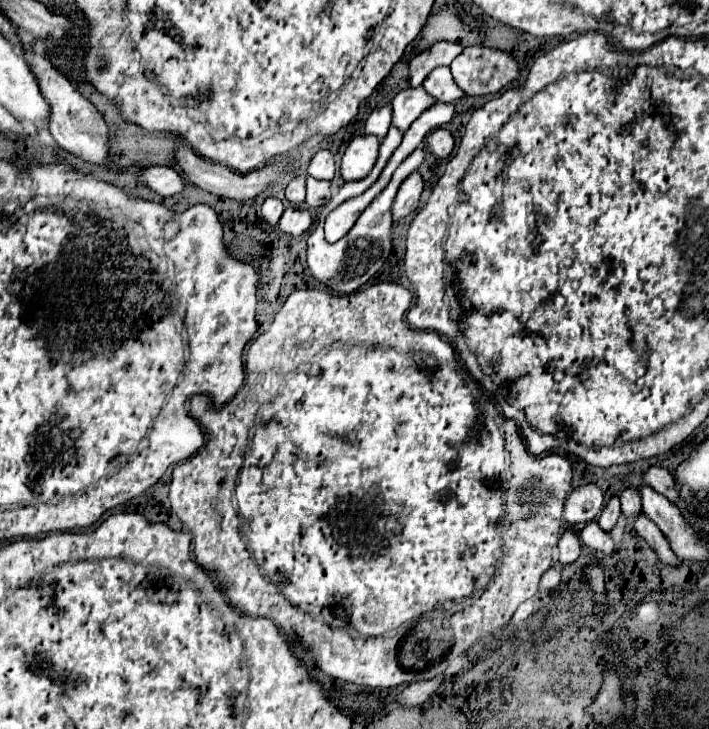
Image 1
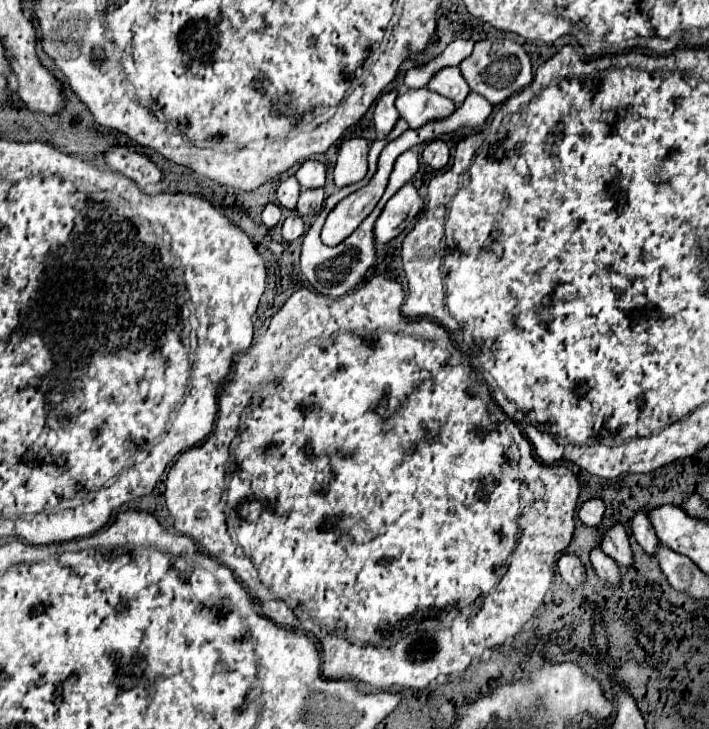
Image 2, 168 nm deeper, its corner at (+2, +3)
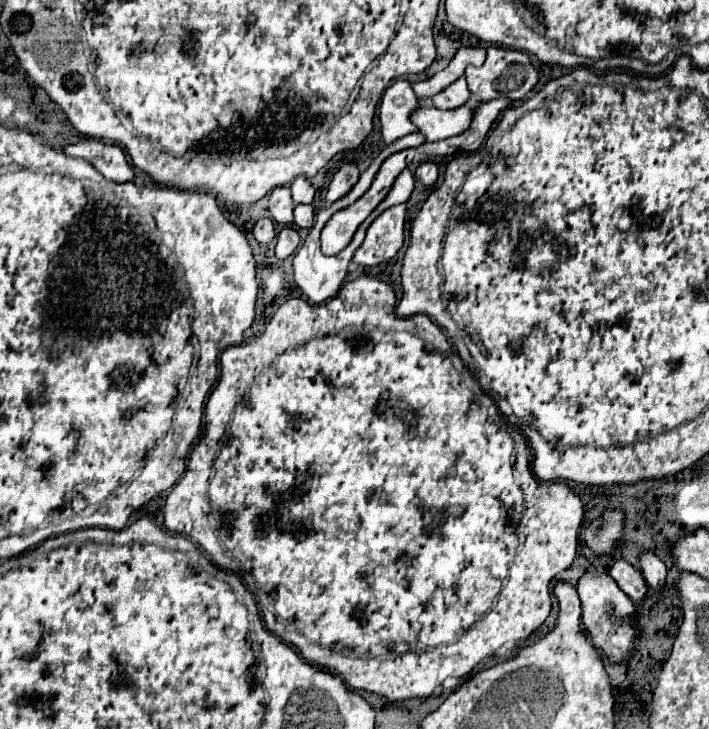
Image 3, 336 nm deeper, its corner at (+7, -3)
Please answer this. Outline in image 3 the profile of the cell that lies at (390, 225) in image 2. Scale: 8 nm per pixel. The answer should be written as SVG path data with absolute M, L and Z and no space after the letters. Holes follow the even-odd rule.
M405 204L385 210L367 230L365 242L353 254L357 266L377 266L383 260L393 258L403 246L403 226L405 226Z

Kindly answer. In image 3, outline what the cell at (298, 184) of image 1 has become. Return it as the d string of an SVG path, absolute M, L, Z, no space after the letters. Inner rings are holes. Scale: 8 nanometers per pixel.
M281 186L281 188L275 188L271 192L271 198L269 198L269 212L271 212L271 218L283 226L291 226L293 224L293 198L291 198L291 192L287 186Z

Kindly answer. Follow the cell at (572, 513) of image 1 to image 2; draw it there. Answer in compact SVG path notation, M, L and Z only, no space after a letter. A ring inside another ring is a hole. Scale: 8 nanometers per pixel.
M592 498L592 500L586 500L580 508L580 520L586 524L586 526L598 526L602 514L604 514L604 502L598 500L598 498Z

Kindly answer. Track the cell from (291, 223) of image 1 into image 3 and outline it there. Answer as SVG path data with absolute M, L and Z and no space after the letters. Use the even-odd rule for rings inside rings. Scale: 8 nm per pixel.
M293 226L283 228L283 230L279 232L279 236L277 236L275 256L277 256L279 260L285 260L287 256L291 256L291 254L297 250L299 242L301 242L301 240L299 240L299 234L297 234L297 230L295 230Z

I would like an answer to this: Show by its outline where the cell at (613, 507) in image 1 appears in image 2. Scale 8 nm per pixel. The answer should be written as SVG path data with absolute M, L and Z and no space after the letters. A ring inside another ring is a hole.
M612 522L612 526L604 532L600 548L618 562L618 566L626 568L632 564L632 550L628 544L628 534L620 522Z

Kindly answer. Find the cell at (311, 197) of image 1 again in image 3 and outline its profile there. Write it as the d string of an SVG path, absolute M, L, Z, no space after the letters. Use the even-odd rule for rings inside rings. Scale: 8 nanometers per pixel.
M301 204L295 206L295 222L297 228L311 228L313 226L313 206L311 204Z

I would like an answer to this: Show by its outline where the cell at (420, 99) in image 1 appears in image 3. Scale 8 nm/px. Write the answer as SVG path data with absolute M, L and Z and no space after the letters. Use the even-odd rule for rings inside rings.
M473 100L455 110L439 110L439 108L417 108L413 112L413 124L429 142L445 140L457 134L463 134L473 120Z

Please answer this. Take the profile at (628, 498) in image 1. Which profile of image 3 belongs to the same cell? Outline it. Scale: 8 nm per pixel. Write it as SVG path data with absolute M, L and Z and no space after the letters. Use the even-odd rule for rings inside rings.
M643 552L641 554L641 572L643 572L649 588L653 588L655 592L663 590L665 578L667 578L667 568L653 552Z

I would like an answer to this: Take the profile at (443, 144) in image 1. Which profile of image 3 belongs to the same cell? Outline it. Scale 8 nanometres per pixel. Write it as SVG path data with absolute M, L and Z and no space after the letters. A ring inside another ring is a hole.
M433 162L421 164L421 166L417 168L417 172L415 172L415 178L417 178L423 186L431 188L431 186L437 182L437 166L435 166Z

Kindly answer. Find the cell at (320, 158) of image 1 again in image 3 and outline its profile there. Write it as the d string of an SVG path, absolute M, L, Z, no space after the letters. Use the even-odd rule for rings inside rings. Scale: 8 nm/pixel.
M295 178L291 182L291 196L295 204L311 204L315 190L313 186L307 182L307 178Z

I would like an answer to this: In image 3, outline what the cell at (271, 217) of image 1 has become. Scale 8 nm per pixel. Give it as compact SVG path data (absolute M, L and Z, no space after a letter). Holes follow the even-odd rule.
M261 218L257 220L257 224L253 226L253 236L259 244L269 244L275 238L275 226L271 218Z

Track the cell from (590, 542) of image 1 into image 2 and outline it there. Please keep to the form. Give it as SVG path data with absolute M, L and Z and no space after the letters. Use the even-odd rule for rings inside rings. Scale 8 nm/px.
M600 546L592 548L592 552L590 552L590 562L592 562L596 574L598 574L602 580L612 582L612 584L618 584L618 582L620 582L620 568L618 568L618 564L616 564L612 558L608 558L608 554L604 554Z

